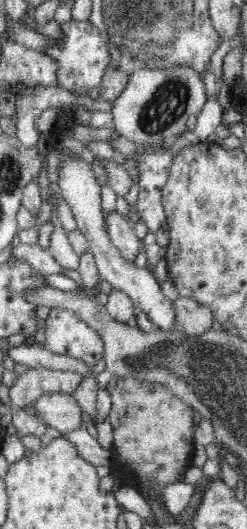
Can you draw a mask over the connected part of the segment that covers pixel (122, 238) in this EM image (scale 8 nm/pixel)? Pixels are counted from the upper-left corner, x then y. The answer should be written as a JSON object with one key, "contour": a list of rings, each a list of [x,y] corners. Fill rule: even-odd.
{"contour":[[[117,211],[108,213],[104,219],[112,244],[121,252],[123,259],[133,262],[140,250],[140,242],[133,223]]]}

